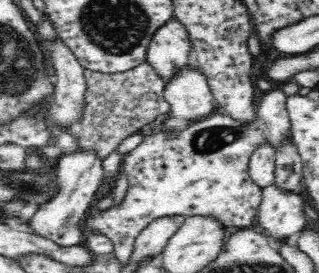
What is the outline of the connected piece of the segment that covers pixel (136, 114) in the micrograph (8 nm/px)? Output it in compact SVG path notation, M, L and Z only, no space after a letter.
M146 60L122 73L105 74L85 69L84 75L88 90L83 120L70 130L63 130L77 138L77 151L95 149L105 160L124 138L140 132L143 126L170 110L170 104L164 98L165 79Z

